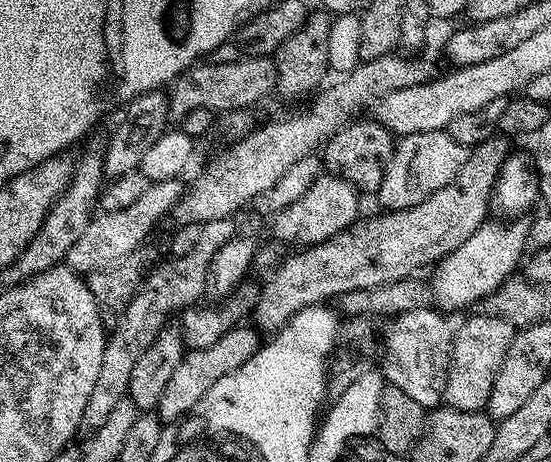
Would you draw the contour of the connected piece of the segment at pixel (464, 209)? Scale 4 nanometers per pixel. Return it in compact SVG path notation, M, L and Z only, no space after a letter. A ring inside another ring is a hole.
M502 136L490 137L487 141L482 141L468 152L465 163L461 171L448 185L441 187L429 199L417 203L411 209L397 209L384 212L384 217L367 217L357 219L347 229L342 229L337 235L325 239L316 245L308 245L300 248L299 253L292 257L287 257L271 273L271 278L258 290L258 297L253 308L254 328L259 331L271 329L278 331L291 320L293 315L297 315L305 307L310 305L322 305L338 298L340 293L345 291L357 291L361 287L381 287L381 283L393 283L406 277L418 274L418 269L434 266L442 257L449 255L477 227L481 227L488 220L487 213L492 212L492 197L495 193L495 184L498 181L502 163L509 154L508 142Z

